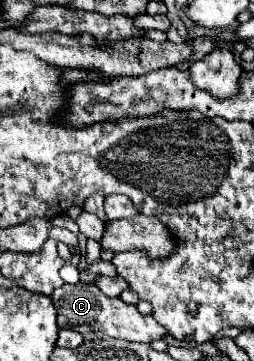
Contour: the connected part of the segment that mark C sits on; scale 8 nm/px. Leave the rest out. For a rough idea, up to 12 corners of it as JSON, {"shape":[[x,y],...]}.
{"shape":[[63,285],[59,327],[85,339],[151,343],[169,335],[151,315],[95,285]]}

